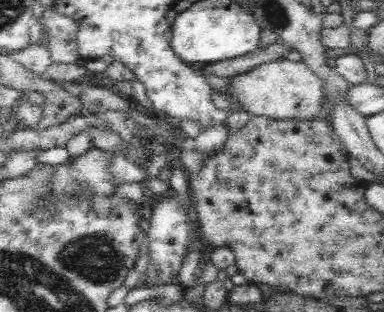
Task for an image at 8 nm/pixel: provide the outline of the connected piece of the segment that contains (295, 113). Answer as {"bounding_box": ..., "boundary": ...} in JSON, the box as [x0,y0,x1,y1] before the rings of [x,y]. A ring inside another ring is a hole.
{"bounding_box":[207,57,325,120],"boundary":[[[280,57],[276,61],[270,61],[254,67],[246,73],[227,78],[214,77],[207,82],[210,88],[234,101],[241,111],[247,111],[253,116],[264,116],[283,120],[308,120],[308,117],[316,117],[324,110],[325,96],[323,94],[323,81],[303,62],[288,61]]]}

